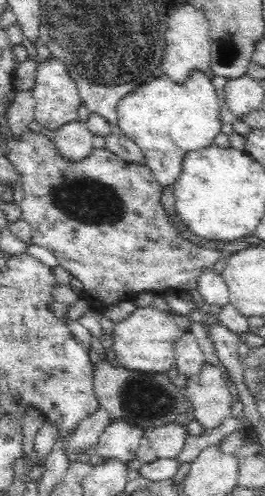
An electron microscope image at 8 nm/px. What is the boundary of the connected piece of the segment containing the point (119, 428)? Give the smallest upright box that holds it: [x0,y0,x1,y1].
[96,420,144,463]

